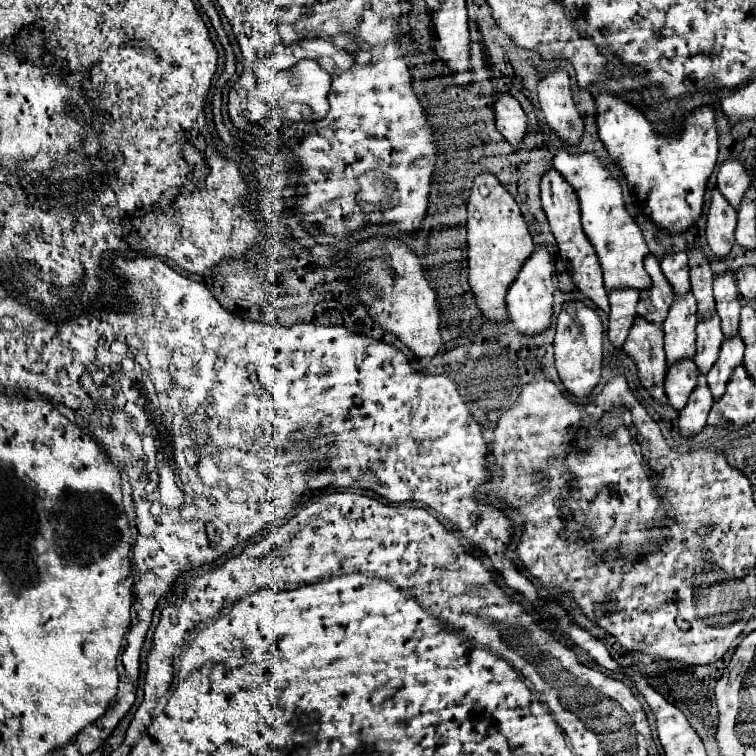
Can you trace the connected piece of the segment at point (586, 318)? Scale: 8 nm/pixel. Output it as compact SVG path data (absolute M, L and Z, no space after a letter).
M581 300L563 302L561 312L555 322L555 368L563 386L573 396L589 396L599 384L601 364L603 364L603 324L599 314L585 306Z

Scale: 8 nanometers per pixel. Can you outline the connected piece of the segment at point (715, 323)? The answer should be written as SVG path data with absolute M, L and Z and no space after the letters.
M717 312L705 320L699 320L697 324L697 354L693 362L701 372L709 372L713 362L717 360L719 346L723 342L723 332L721 332L721 322Z

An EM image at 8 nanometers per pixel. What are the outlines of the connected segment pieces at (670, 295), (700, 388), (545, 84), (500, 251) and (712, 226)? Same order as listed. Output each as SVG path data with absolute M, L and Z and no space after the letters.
M647 254L645 270L651 276L651 288L641 290L641 296L639 296L639 302L637 302L637 314L641 314L649 322L661 324L665 320L665 314L669 312L669 306L675 298L675 292L669 286L667 278L663 276L657 256Z
M697 374L697 386L691 392L685 408L679 412L679 430L683 436L697 434L707 424L707 414L713 406L713 396L705 374Z
M555 68L537 86L541 110L547 124L569 144L577 144L583 134L583 118L571 90L571 78L563 68Z
M483 172L473 180L473 188L467 202L465 228L469 246L469 284L477 298L479 310L489 320L505 320L505 292L535 246L517 202L503 188L495 174Z
M711 190L711 204L707 212L707 244L717 258L725 258L735 244L735 224L737 212L717 190Z

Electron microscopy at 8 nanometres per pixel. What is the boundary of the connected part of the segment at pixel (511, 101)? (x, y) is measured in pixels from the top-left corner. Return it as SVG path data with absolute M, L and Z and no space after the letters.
M497 92L493 110L495 110L497 130L503 134L503 138L507 138L513 144L515 150L519 150L519 144L527 132L527 116L523 108L513 96L505 92Z

